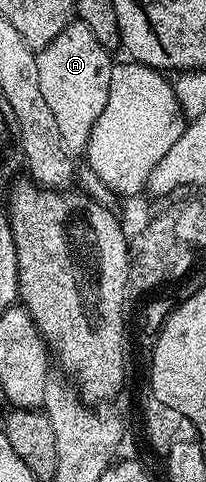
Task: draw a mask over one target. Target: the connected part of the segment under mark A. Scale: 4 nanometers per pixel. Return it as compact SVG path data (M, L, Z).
M79 20L73 21L52 43L37 53L38 83L42 98L57 121L66 152L73 158L86 151L93 124L98 120L109 97L113 57Z

